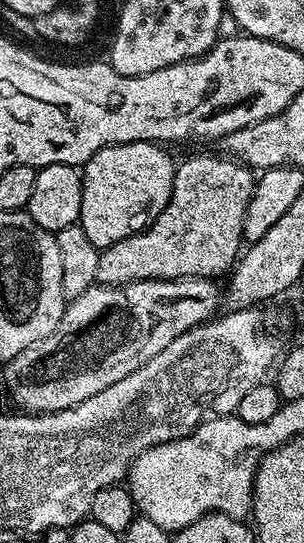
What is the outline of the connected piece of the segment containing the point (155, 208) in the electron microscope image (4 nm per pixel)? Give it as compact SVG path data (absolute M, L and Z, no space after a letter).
M150 140L114 144L97 150L97 154L82 165L83 189L78 224L85 230L93 246L100 250L113 246L143 231L159 217L161 210L165 210L177 167L176 161L171 161L166 150L162 143Z

